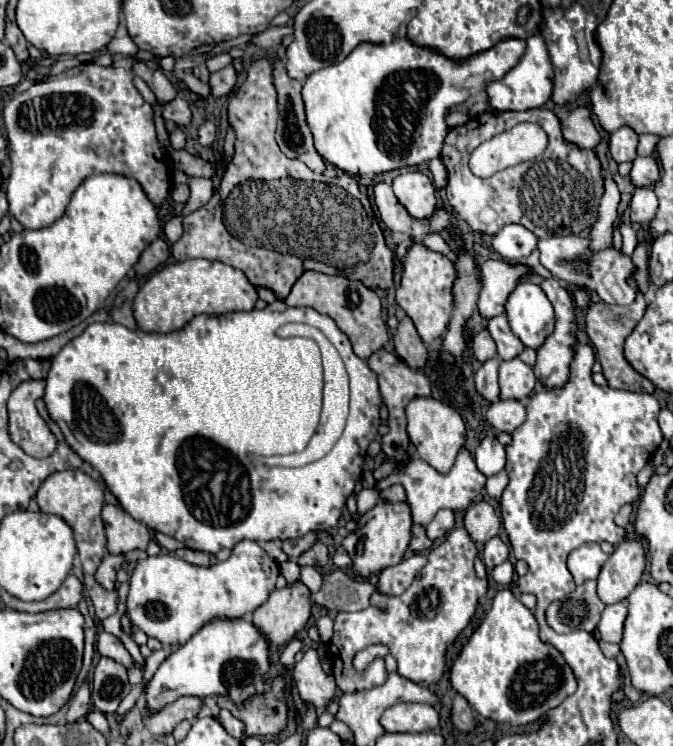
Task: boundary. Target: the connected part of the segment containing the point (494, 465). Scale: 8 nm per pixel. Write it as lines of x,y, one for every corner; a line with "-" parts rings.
485,436
475,450
475,464
485,476
493,476
505,468
505,448
495,436

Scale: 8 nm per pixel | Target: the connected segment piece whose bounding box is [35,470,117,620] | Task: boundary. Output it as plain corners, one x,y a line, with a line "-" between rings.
63,470
63,472
53,472
37,490
37,504
41,512
47,514
57,514
61,516
73,530
77,552
83,562
83,584
85,584
85,594
91,598
95,606
95,616
99,620
105,620
107,616
115,614
117,610
117,592
107,592
97,584
95,580
95,570
101,564
101,558
106,554
106,536
103,522
101,522
101,508
103,508
103,490
99,484
87,476
81,470

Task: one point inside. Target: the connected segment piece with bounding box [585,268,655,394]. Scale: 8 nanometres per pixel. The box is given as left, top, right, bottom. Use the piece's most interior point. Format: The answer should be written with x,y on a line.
607,326

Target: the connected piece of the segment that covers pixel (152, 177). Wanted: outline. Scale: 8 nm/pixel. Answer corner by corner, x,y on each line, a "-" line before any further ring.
79,64
9,100
3,118
11,156
9,212
29,230
59,220
75,188
91,174
117,172
135,178
155,206
169,198
169,162
155,136
153,106
135,88
129,68

